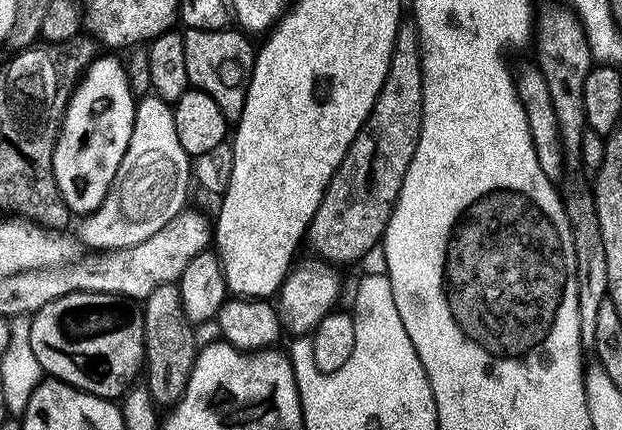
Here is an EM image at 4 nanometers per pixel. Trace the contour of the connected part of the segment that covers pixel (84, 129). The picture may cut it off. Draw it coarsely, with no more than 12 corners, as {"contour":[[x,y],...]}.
{"contour":[[117,55],[82,73],[54,143],[78,218],[102,205],[132,138]]}

